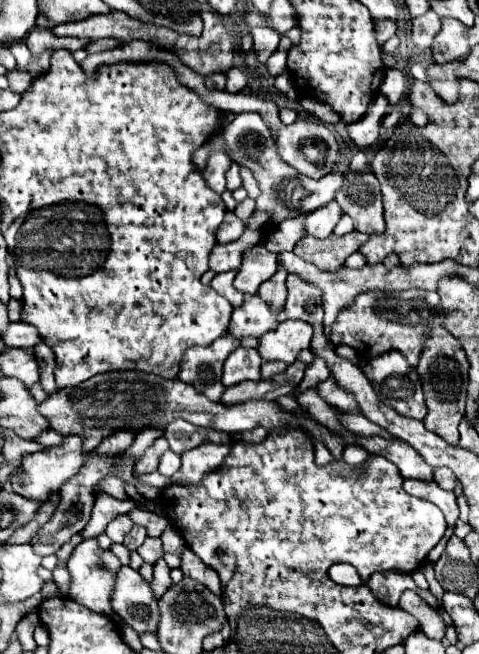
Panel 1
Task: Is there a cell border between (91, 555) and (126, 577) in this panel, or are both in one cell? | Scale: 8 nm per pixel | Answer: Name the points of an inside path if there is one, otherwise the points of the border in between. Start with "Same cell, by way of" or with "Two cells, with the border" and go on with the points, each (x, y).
Two cells, with the border (114, 616), (114, 610), (110, 605), (110, 599), (111, 594), (113, 593), (117, 572), (121, 569), (122, 565)

